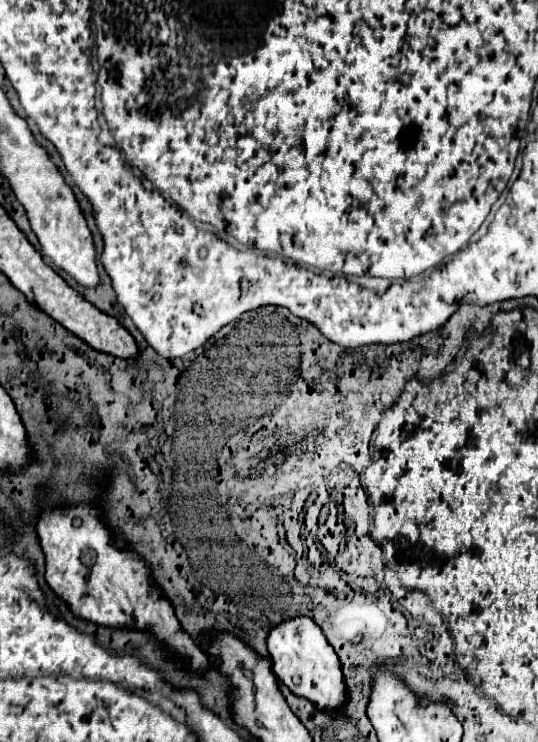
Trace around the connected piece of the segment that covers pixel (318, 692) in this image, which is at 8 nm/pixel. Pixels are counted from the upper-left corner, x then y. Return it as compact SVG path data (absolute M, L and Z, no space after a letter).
M291 617L291 619L281 621L279 625L271 627L269 635L267 635L267 649L271 655L273 673L277 675L279 681L283 681L291 689L291 693L311 699L317 707L341 707L343 705L345 681L343 681L341 667L339 667L339 657L333 651L333 647L329 645L329 641L325 639L321 627L311 617Z

